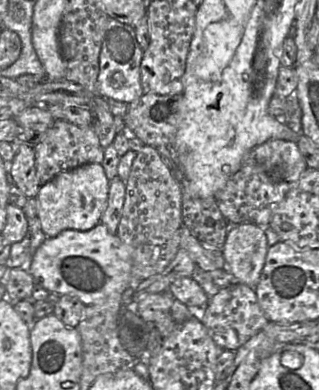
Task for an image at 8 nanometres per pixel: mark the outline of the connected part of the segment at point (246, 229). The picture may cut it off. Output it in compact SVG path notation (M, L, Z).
M250 223L231 225L222 249L224 269L255 292L268 248L266 234L260 226Z

